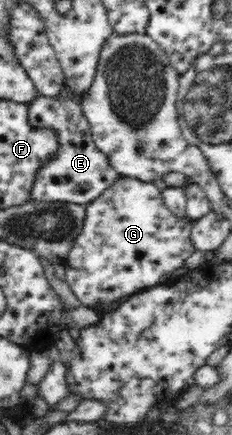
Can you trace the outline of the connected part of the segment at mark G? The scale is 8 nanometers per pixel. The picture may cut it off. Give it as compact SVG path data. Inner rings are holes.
M119 176L119 178L116 179L107 190L103 191L103 194L100 195L99 198L84 205L84 221L82 229L80 229L80 235L77 235L76 239L72 241L72 247L71 250L68 251L68 255L59 260L65 268L65 282L68 283L68 287L76 296L80 304L86 308L93 309L96 303L114 303L128 299L132 294L158 285L158 282L162 277L164 277L164 275L168 275L168 273L172 274L178 268L185 265L185 261L196 251L192 240L190 239L192 225L194 225L194 220L191 218L173 215L173 213L168 209L168 206L164 203L162 192L153 182L144 182L136 178L125 178Z

